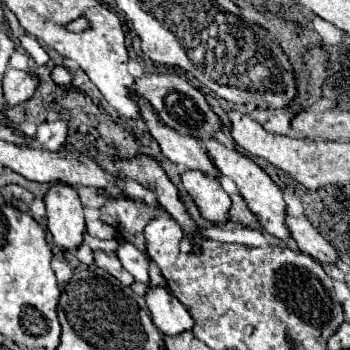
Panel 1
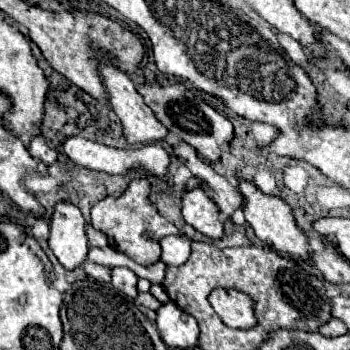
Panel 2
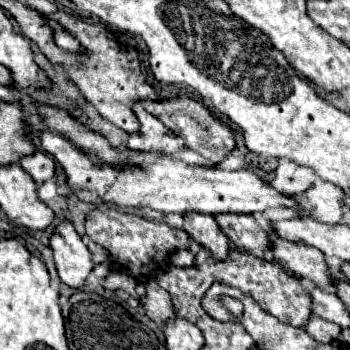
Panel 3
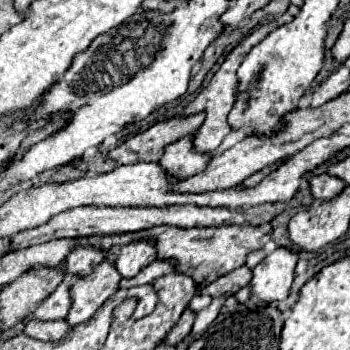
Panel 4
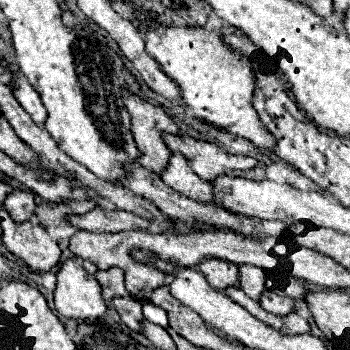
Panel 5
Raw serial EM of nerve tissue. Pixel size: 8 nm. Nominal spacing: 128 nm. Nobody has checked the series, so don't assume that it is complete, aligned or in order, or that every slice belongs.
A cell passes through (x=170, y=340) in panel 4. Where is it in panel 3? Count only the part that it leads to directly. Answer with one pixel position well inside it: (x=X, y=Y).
(x=158, y=303)

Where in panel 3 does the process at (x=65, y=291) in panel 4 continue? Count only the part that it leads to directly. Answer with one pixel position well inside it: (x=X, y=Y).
(x=326, y=306)

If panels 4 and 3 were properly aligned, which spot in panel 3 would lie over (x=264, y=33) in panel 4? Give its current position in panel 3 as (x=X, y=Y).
(x=85, y=33)

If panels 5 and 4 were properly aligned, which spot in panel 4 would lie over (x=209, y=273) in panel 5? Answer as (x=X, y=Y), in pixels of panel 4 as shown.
(x=140, y=273)

